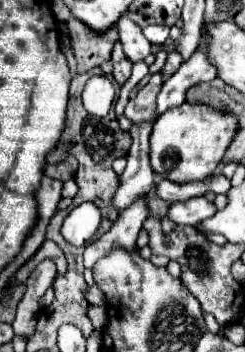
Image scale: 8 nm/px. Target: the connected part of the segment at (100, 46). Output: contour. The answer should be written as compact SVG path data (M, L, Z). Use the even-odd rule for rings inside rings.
M69 18L67 28L71 32L71 48L75 52L79 72L87 72L111 60L111 50L117 42L117 24L113 24L113 28L101 36L89 32L89 28L85 28L85 24L81 24L77 18Z

